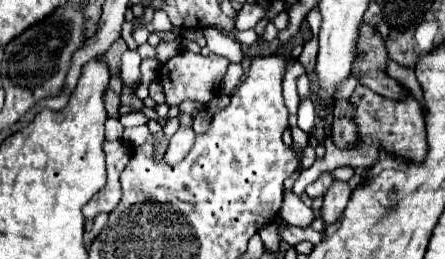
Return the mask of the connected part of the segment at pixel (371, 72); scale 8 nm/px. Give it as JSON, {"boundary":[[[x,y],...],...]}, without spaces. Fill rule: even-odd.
{"boundary":[[[360,24],[358,58],[352,66],[352,74],[360,76],[360,82],[364,86],[368,86],[370,90],[374,90],[384,98],[390,100],[406,98],[406,90],[402,88],[402,84],[388,76],[386,64],[388,64],[388,50],[384,38],[370,24]]]}

